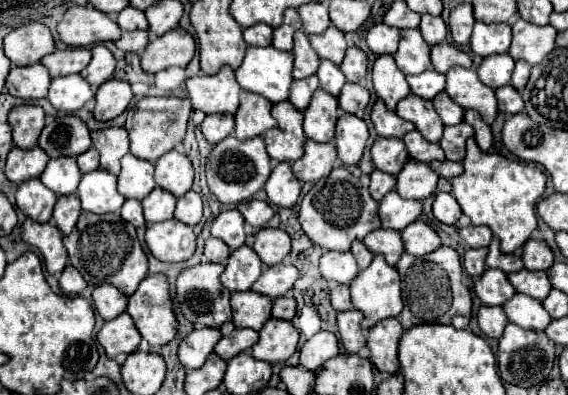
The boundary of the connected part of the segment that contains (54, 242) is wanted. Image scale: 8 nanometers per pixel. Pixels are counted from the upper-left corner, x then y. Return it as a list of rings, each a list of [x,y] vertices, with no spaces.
[[[27,219],[23,223],[21,239],[39,249],[49,273],[61,273],[67,265],[67,249],[63,245],[63,233],[53,223],[37,223]]]

